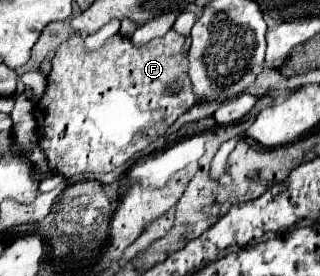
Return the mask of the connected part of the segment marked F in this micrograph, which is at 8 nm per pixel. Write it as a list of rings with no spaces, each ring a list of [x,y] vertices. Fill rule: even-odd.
[[[170,30],[166,36],[162,38],[156,38],[144,46],[132,46],[128,42],[128,38],[122,38],[120,34],[112,36],[100,50],[96,52],[86,52],[84,46],[82,46],[84,38],[82,36],[72,36],[68,38],[66,42],[60,44],[60,48],[56,50],[56,56],[52,60],[52,72],[48,74],[48,90],[46,90],[46,96],[36,104],[34,108],[34,116],[36,116],[36,122],[38,122],[38,146],[44,150],[46,154],[46,160],[48,160],[48,172],[50,174],[62,174],[66,178],[82,178],[84,174],[106,174],[106,172],[112,172],[116,168],[120,168],[126,160],[130,160],[134,154],[142,152],[144,148],[148,148],[154,140],[158,140],[166,130],[168,126],[180,116],[184,114],[186,110],[190,110],[194,104],[196,104],[196,96],[192,92],[192,84],[190,84],[190,78],[188,78],[188,66],[186,66],[186,58],[180,56],[182,52],[182,44],[184,44],[184,36]],[[176,82],[180,82],[180,90],[168,90],[172,86],[176,86]]]

